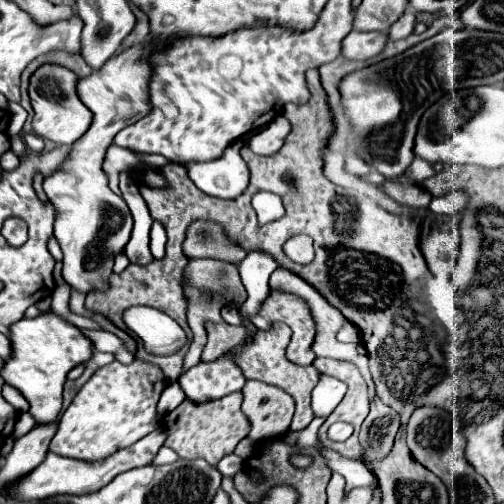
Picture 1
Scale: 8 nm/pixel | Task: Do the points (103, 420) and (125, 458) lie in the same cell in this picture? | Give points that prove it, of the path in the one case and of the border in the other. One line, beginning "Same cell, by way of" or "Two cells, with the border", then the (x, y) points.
Two cells, with the border (80, 459), (91, 462), (101, 461), (120, 449), (131, 447), (136, 441), (139, 441), (142, 437), (155, 430)

